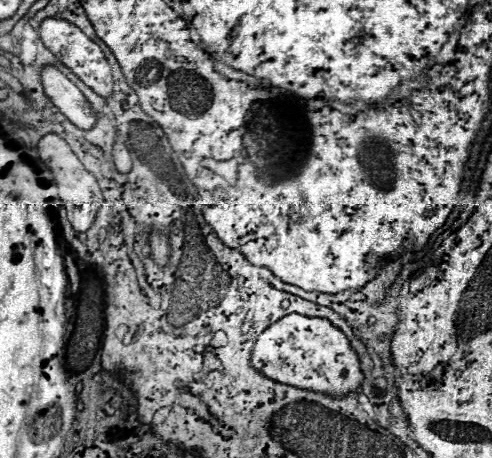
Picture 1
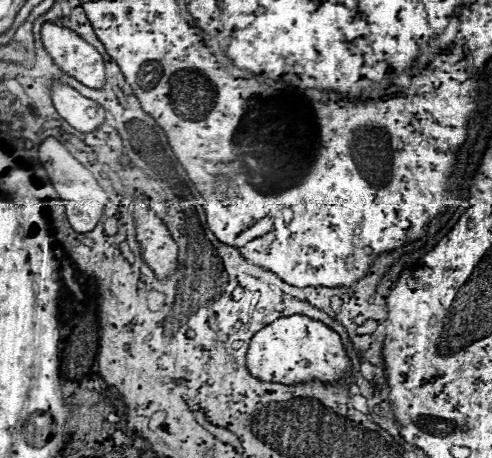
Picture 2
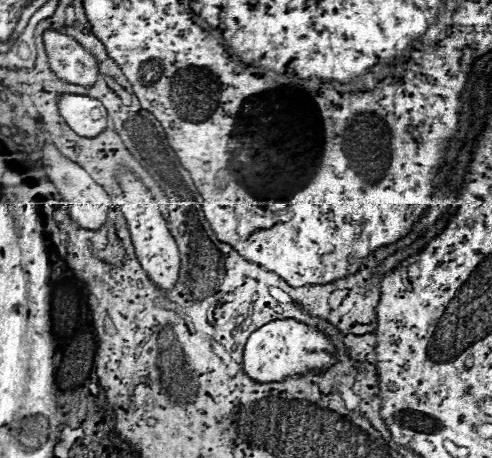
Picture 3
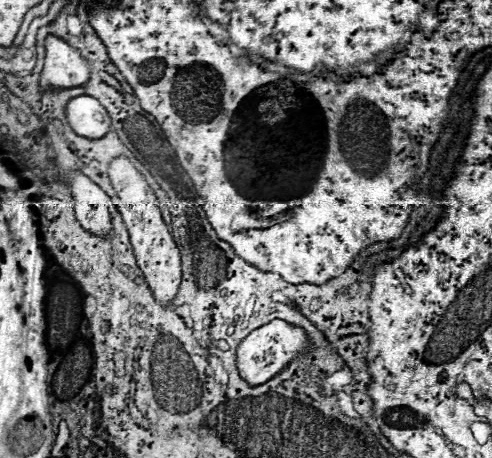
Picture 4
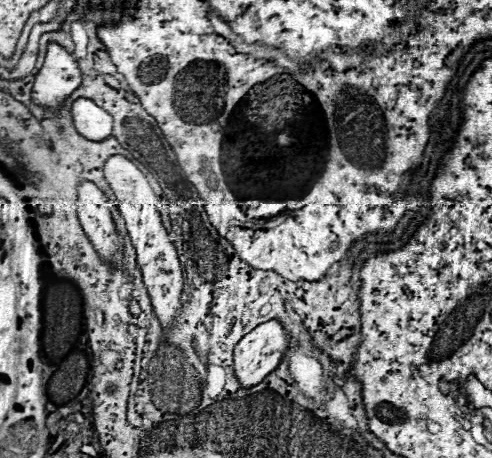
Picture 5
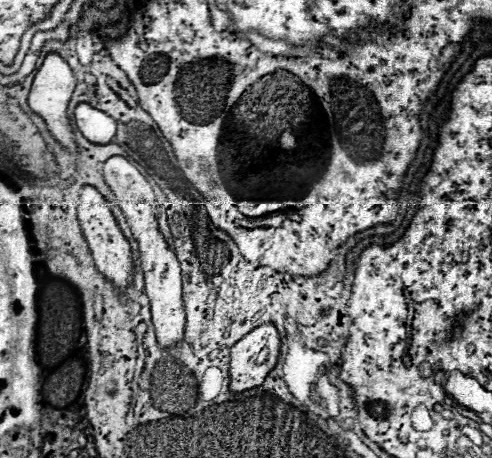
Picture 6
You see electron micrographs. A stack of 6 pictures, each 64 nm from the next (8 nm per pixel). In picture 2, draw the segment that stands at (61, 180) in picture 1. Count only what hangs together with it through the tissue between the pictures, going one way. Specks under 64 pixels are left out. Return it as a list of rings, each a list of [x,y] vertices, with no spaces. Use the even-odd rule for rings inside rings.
[[[52,136],[44,138],[44,142],[38,148],[38,154],[40,154],[40,162],[44,164],[44,168],[50,174],[50,180],[58,192],[58,198],[66,206],[66,216],[68,216],[72,228],[76,232],[92,230],[98,224],[102,210],[106,206],[106,192],[96,184],[92,174],[84,166],[80,166],[80,162],[66,150],[66,146],[58,138],[52,138]]]

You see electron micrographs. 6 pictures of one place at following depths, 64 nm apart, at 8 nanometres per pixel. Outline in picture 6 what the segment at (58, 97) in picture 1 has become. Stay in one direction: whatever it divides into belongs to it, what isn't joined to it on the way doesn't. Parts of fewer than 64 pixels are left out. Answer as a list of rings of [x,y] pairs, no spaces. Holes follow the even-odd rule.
[[[80,102],[74,108],[74,120],[78,130],[84,134],[84,138],[96,144],[108,144],[116,134],[114,118],[86,102]]]

